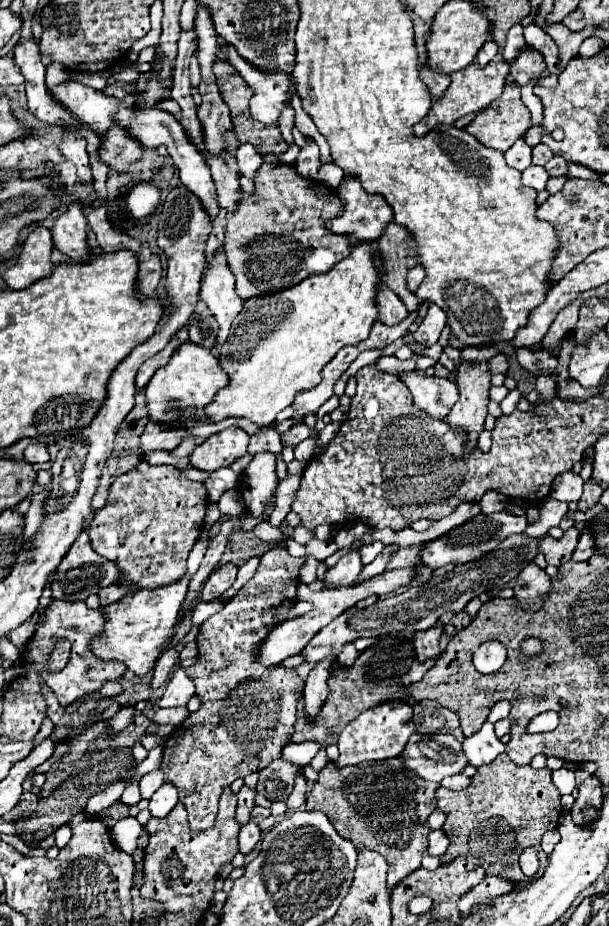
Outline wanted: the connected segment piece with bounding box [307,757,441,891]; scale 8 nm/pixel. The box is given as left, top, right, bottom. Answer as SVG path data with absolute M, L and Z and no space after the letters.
M401 757L387 761L369 761L355 767L337 769L329 763L307 797L309 811L321 811L329 817L341 837L347 837L359 849L381 853L389 863L389 891L409 873L421 867L421 855L427 849L427 817L435 811L435 791L439 783L429 783L411 773Z

